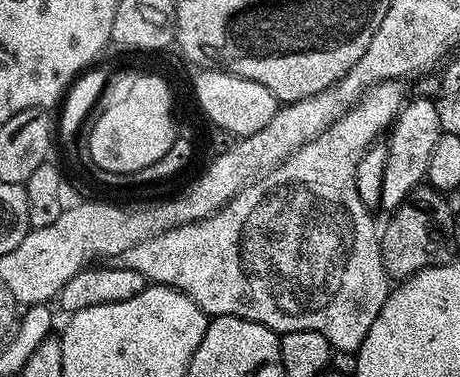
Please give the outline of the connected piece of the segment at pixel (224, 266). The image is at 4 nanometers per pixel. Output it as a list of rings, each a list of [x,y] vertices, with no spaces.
[[[381,81],[379,85],[367,89],[348,112],[340,115],[340,119],[336,119],[336,123],[332,123],[319,137],[300,147],[300,151],[296,151],[284,163],[280,163],[280,167],[253,181],[251,185],[246,185],[220,211],[216,211],[211,217],[174,227],[169,233],[161,233],[152,239],[136,243],[136,247],[122,254],[121,264],[143,273],[147,282],[168,285],[172,289],[179,289],[181,293],[190,294],[194,304],[199,305],[211,318],[243,317],[249,321],[259,321],[264,327],[274,330],[279,335],[292,331],[316,331],[324,335],[324,339],[328,339],[331,350],[338,352],[339,349],[342,353],[353,354],[364,343],[364,335],[368,335],[372,323],[376,323],[376,315],[380,315],[380,307],[384,307],[392,288],[392,279],[386,274],[382,258],[379,226],[377,224],[374,226],[374,221],[370,218],[373,217],[371,210],[367,209],[360,199],[360,191],[356,191],[356,167],[371,145],[381,138],[378,136],[382,132],[383,136],[393,126],[408,97],[402,87],[404,87],[402,81]]]

